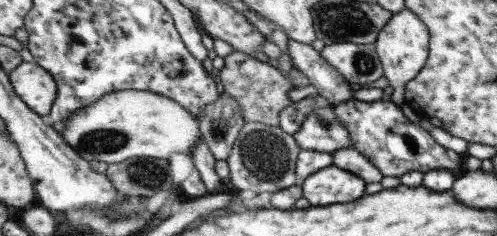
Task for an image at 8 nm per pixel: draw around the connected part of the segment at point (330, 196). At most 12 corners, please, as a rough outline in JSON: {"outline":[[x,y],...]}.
{"outline":[[332,164],[300,182],[311,206],[351,202],[361,178]]}

